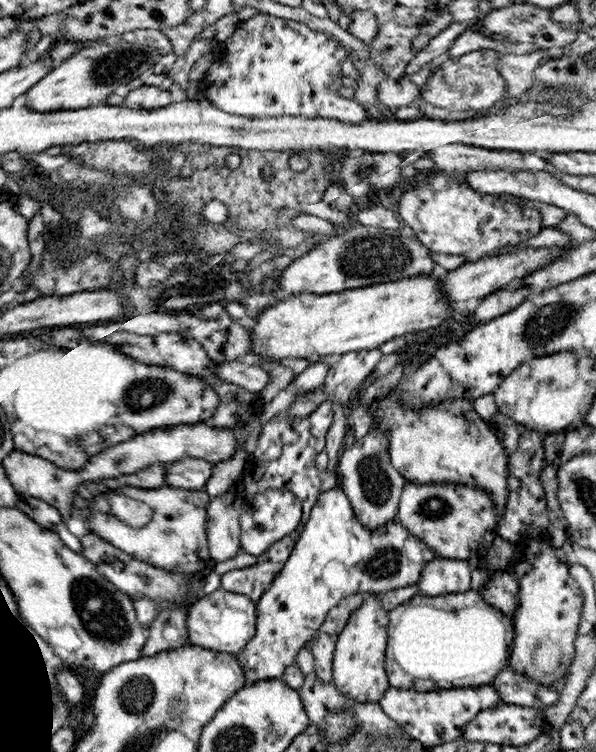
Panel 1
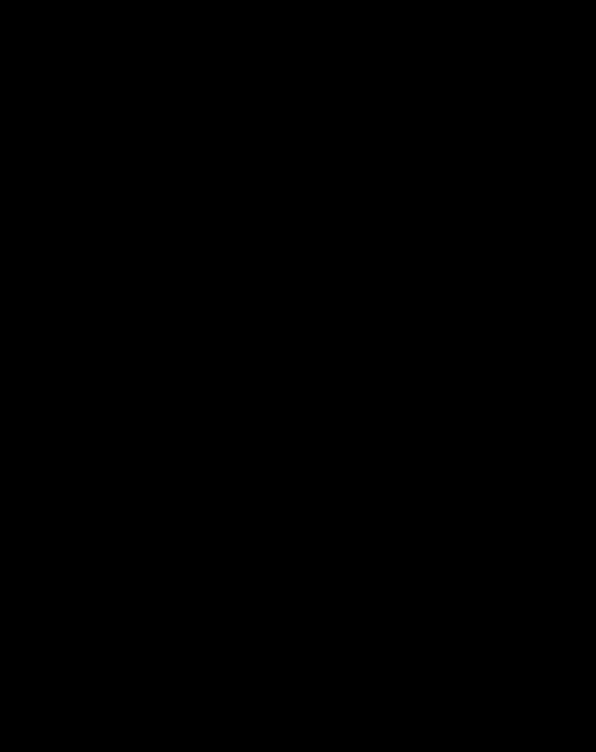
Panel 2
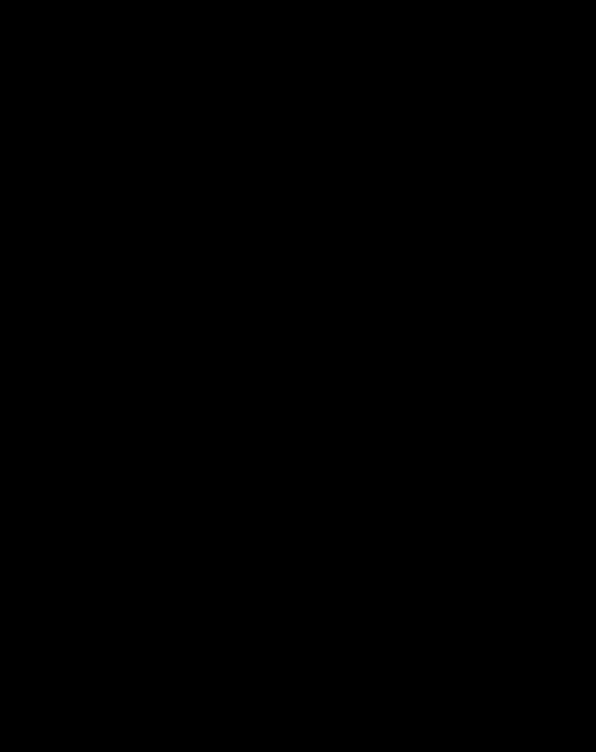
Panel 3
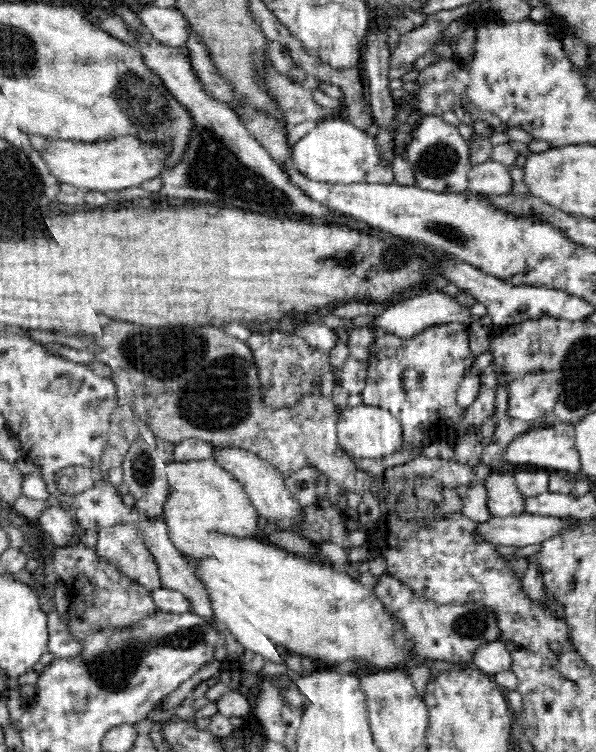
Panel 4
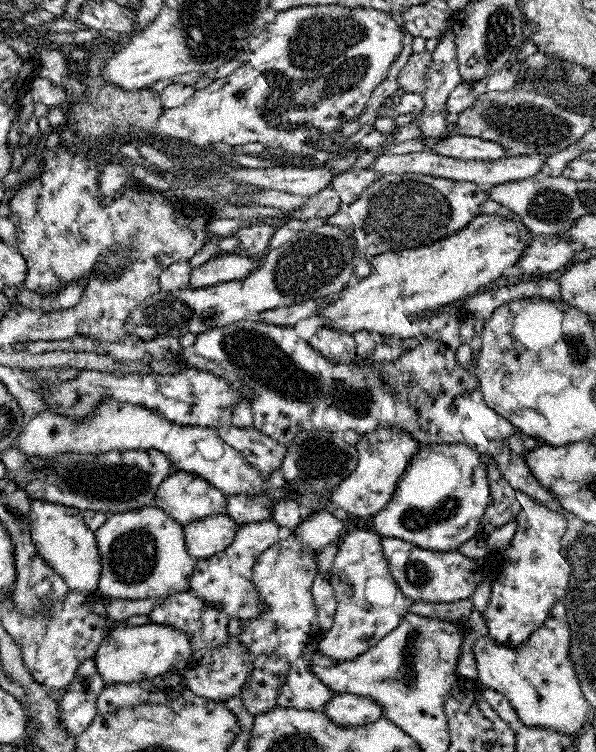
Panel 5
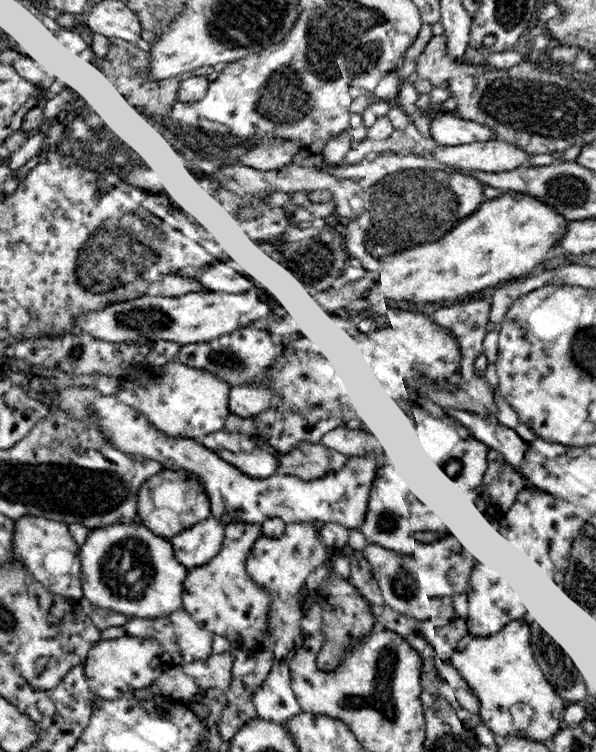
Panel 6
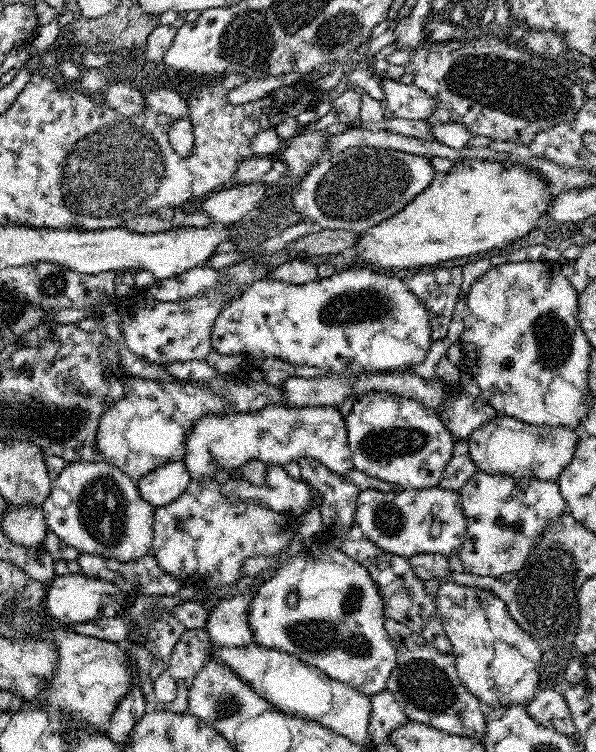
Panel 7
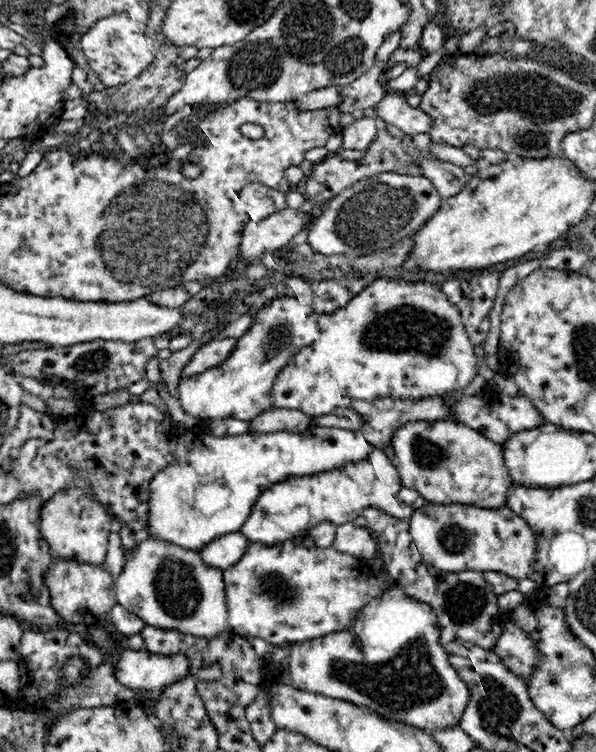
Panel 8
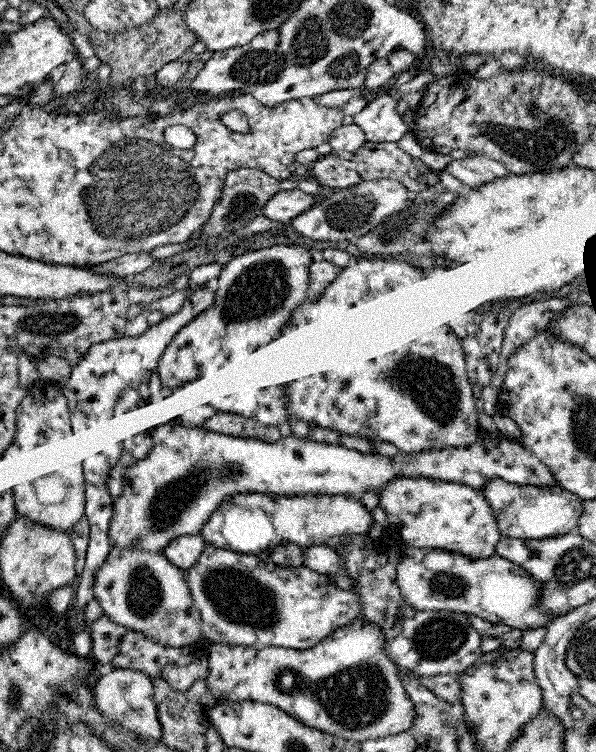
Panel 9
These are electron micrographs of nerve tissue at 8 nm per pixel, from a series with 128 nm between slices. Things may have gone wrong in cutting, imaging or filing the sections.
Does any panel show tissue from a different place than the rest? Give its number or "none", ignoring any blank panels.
4

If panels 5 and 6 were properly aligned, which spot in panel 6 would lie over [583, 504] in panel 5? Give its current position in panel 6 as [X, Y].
[594, 497]

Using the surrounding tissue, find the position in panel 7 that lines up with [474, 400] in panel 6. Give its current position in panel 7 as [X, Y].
[437, 376]

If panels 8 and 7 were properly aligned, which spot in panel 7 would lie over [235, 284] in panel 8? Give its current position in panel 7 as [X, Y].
[195, 224]

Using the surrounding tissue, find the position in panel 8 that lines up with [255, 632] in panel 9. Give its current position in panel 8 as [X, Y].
[291, 622]

